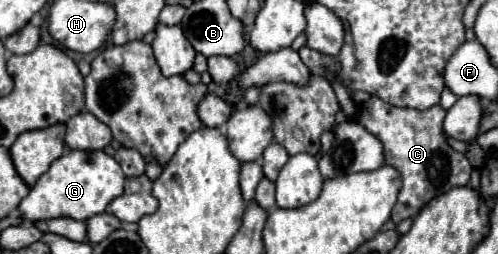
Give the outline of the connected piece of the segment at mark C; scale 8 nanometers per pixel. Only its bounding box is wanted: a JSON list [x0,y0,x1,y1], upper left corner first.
[359,96,471,224]

